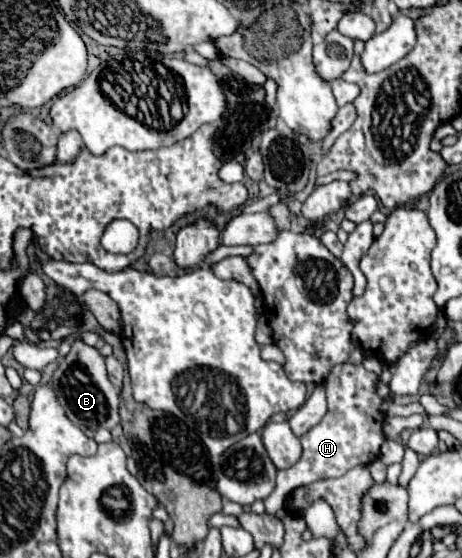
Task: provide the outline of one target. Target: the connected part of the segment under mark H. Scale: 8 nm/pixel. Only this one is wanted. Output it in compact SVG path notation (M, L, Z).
M343 363L333 367L325 379L329 411L321 423L301 437L301 445L305 447L301 459L293 467L277 471L275 491L265 499L267 513L275 515L279 509L283 509L287 495L301 485L309 485L327 477L341 477L355 465L369 465L371 461L379 459L379 449L385 437L381 411L383 399L377 395L377 381L379 377L373 371L367 371L363 365Z

